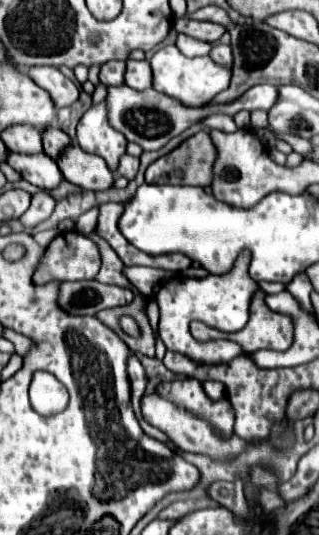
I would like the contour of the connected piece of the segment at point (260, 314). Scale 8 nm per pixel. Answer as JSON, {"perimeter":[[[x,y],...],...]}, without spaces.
{"perimeter":[[[257,291],[251,301],[249,323],[241,331],[223,333],[197,321],[197,339],[231,339],[239,343],[247,355],[259,349],[287,351],[293,343],[293,323],[289,315],[271,311],[263,301],[263,291]]]}

